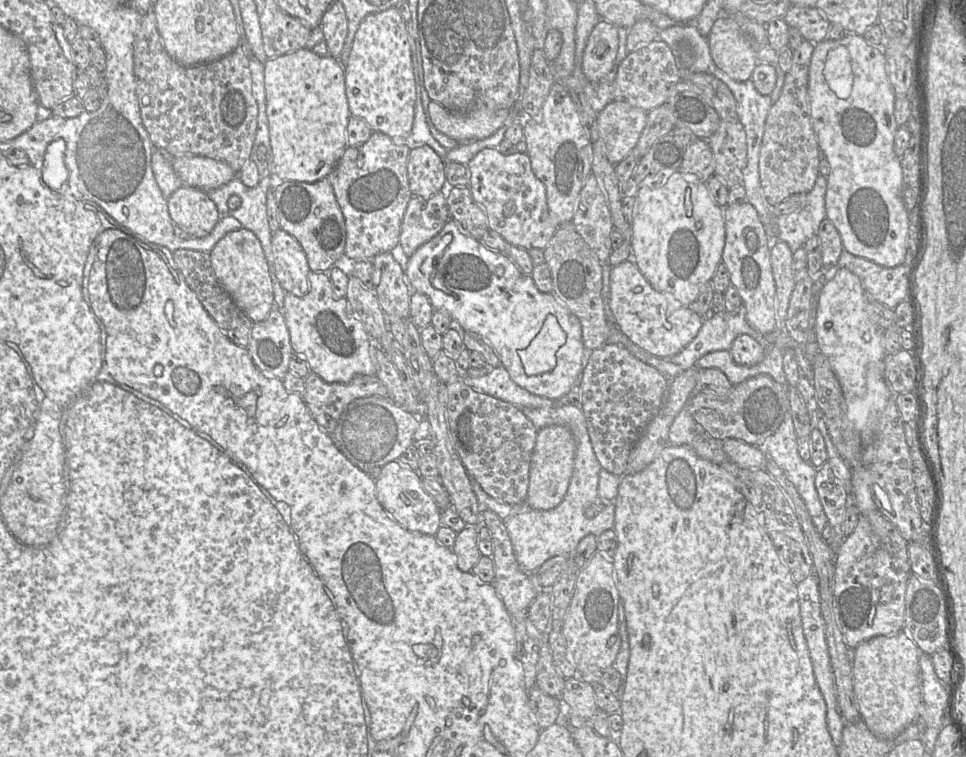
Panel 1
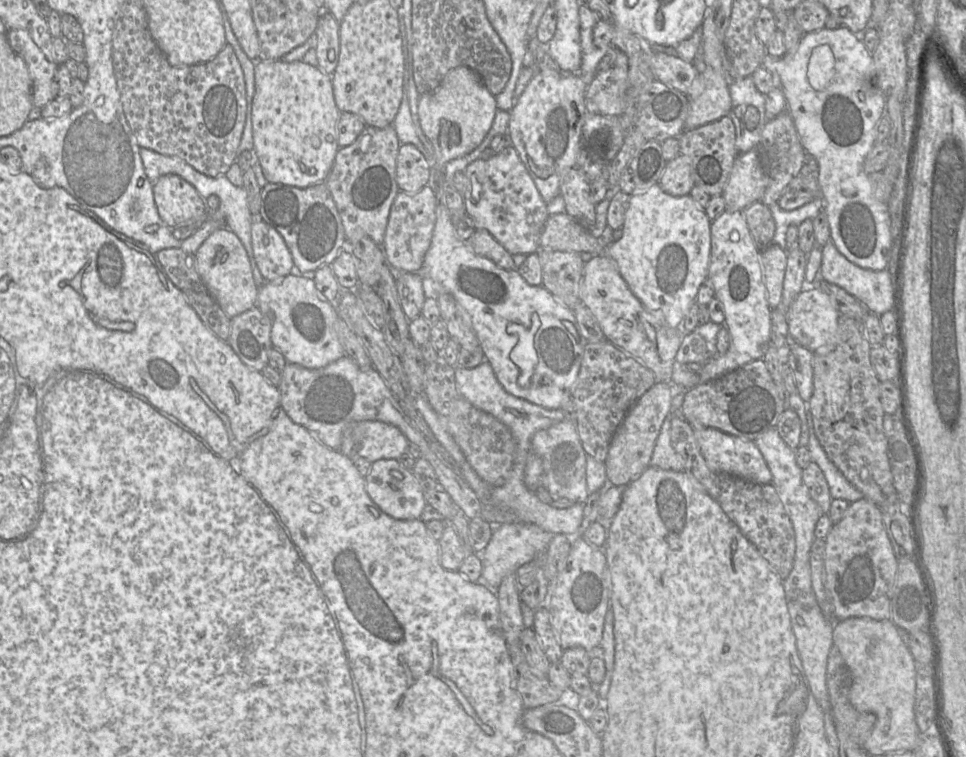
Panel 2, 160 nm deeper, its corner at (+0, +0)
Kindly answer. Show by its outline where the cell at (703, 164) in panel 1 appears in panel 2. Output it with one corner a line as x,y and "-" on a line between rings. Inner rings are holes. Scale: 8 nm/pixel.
679,154
675,159
668,162
658,184
669,195
689,195
695,186
691,177
689,159

